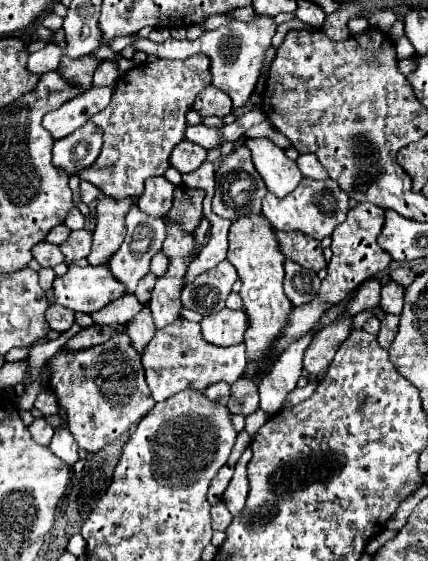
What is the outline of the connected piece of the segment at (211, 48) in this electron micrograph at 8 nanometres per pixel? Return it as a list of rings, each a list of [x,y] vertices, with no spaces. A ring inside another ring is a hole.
[[[259,16],[253,22],[239,22],[239,20],[231,20],[231,24],[227,26],[219,26],[211,32],[203,32],[197,40],[189,42],[189,40],[175,40],[169,38],[163,44],[155,44],[149,38],[141,38],[141,36],[133,36],[135,38],[135,48],[143,50],[145,54],[153,54],[157,58],[169,58],[169,60],[183,60],[189,58],[193,54],[205,54],[211,60],[211,84],[215,88],[225,90],[231,100],[233,100],[233,110],[241,108],[247,104],[249,96],[255,90],[255,82],[261,74],[263,68],[263,60],[267,50],[271,48],[271,38],[277,32],[277,24],[273,18],[269,16]]]

